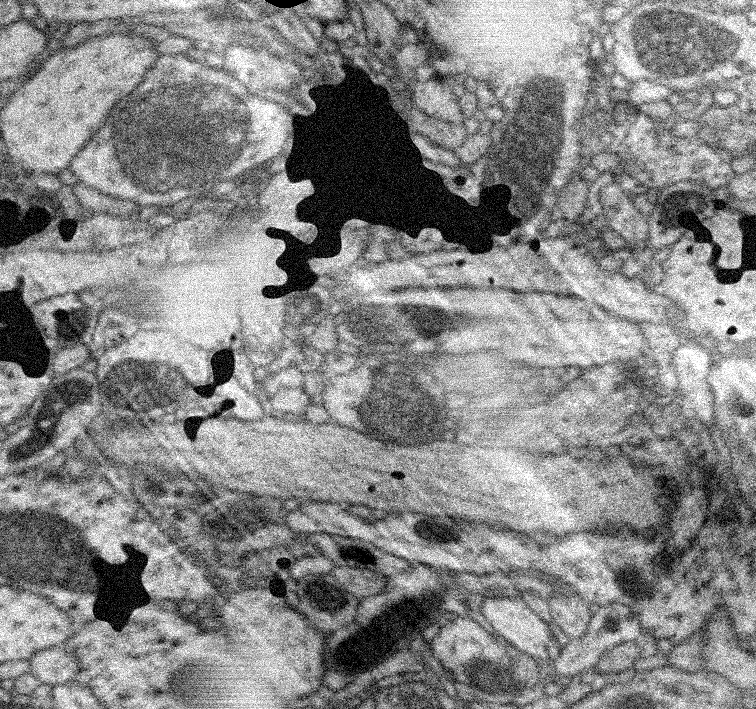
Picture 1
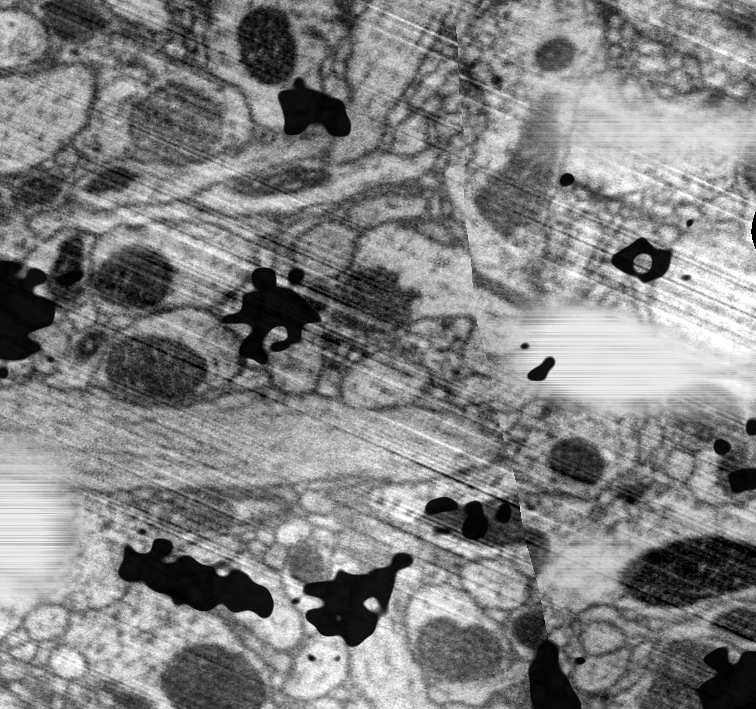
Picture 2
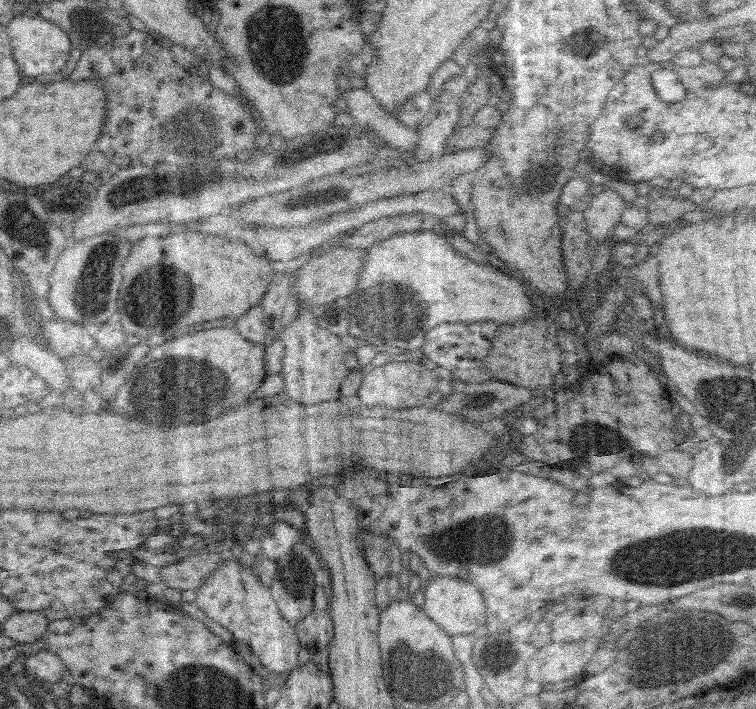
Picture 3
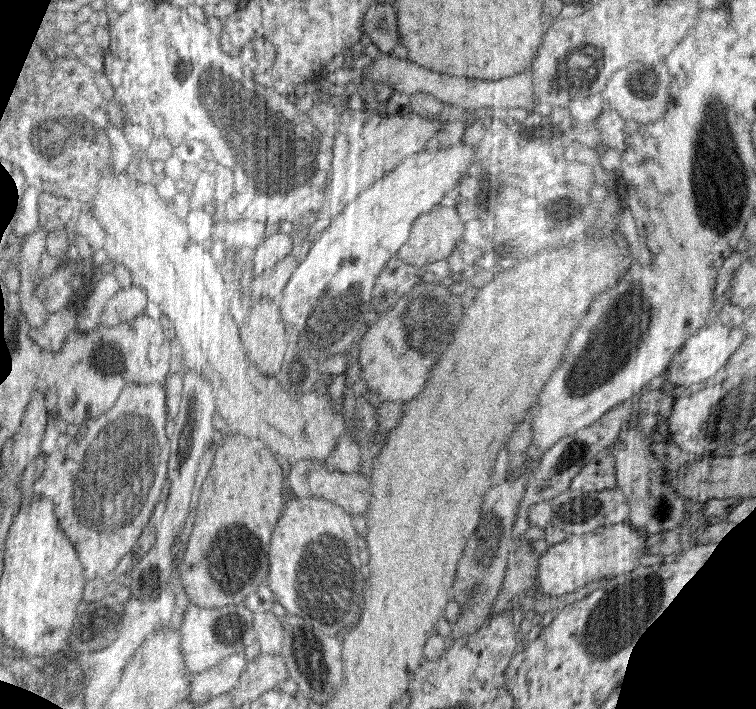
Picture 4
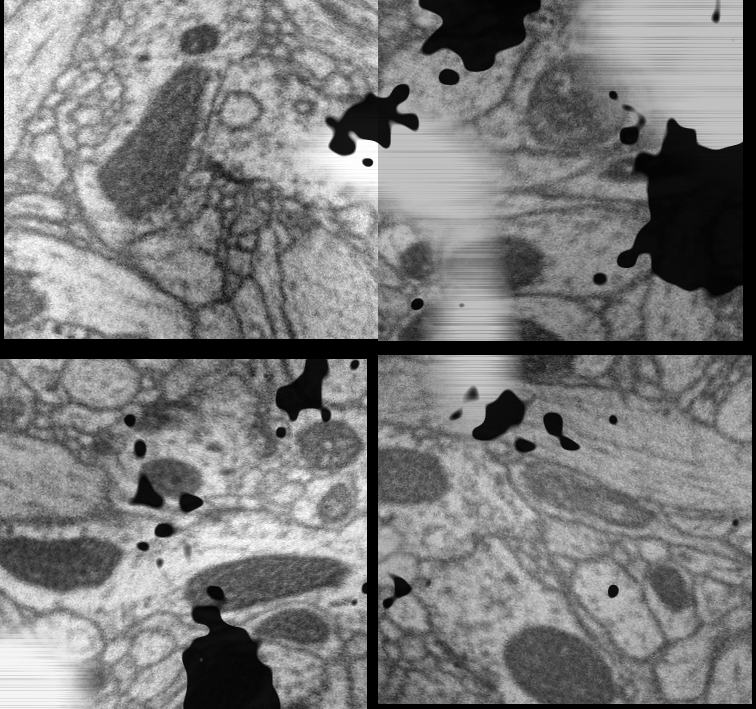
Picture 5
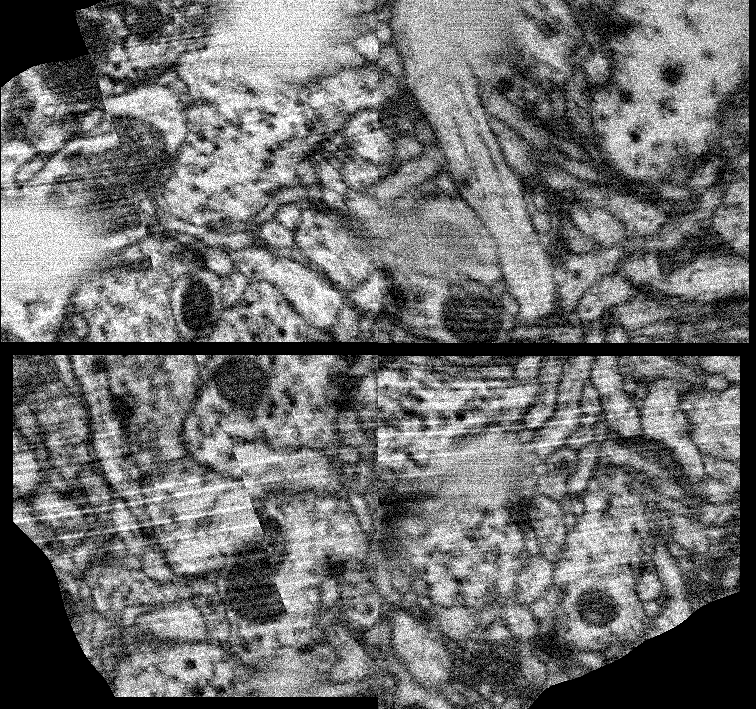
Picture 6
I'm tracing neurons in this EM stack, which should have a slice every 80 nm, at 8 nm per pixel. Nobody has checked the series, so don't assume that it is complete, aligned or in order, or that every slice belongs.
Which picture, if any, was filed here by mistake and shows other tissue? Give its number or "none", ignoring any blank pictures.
6

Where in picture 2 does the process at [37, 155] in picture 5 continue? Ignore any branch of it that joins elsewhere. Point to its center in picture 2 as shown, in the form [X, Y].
[410, 141]

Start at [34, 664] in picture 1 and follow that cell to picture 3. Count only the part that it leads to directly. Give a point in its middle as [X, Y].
[26, 627]

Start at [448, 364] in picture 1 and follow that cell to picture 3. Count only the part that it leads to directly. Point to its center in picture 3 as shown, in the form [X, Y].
[524, 356]

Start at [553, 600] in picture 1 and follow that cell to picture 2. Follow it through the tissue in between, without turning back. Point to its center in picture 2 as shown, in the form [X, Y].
[596, 638]

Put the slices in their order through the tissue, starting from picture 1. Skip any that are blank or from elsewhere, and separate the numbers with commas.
1, 4, 5, 2, 3

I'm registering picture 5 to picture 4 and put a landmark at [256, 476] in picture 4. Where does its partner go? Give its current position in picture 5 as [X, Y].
[613, 269]

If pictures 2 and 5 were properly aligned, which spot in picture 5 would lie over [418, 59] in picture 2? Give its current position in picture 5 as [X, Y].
[56, 71]

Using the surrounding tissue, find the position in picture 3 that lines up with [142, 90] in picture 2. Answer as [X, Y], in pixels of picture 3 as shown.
[158, 96]

